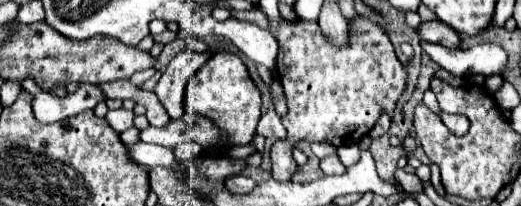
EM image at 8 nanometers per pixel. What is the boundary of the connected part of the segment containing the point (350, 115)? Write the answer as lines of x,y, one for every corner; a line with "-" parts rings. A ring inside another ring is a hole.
354,16
348,24
348,48
332,48
328,44
328,38
320,32
318,22
288,22
280,18
278,30
270,32
276,36
280,52
276,58
276,70
284,88
286,104
288,104
288,114
282,118
282,124
286,128
286,138
278,140
272,146
272,178
276,180
290,180
294,172
294,160
292,160
292,148
300,140
308,142
328,142
334,146
350,146
358,144
360,138
364,138
372,126
378,122
382,114
388,114
390,118
394,116
394,108
402,92
406,90
406,80
408,72
402,66
402,62
394,54
394,46
388,38
388,34
368,22
362,16

